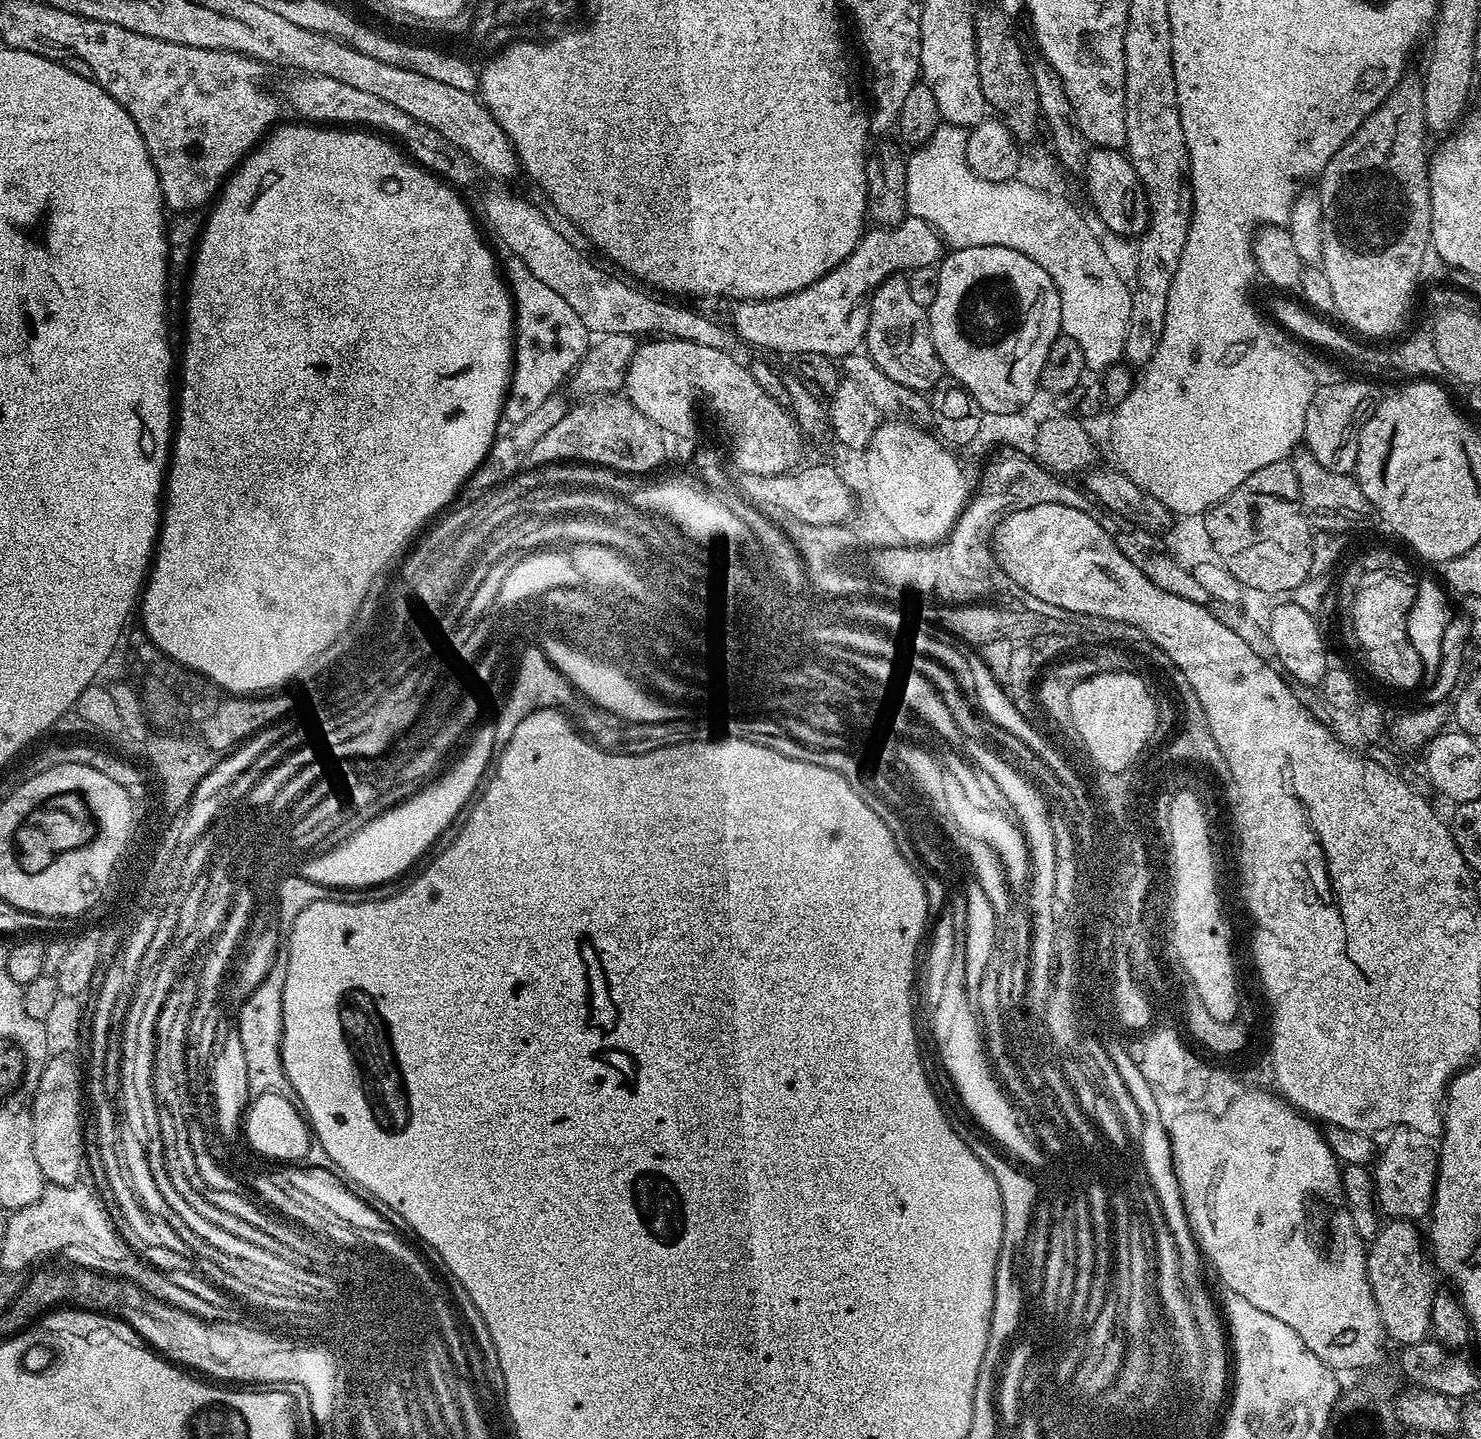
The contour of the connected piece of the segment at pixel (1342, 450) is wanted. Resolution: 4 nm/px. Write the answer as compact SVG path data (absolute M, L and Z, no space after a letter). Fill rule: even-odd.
M1340 380L1337 384L1321 383L1306 410L1303 443L1326 466L1326 470L1351 473L1356 466L1360 430L1377 403L1376 388L1364 380Z

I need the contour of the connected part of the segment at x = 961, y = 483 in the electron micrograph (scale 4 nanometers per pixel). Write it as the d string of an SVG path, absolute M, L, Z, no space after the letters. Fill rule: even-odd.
M900 418L885 419L869 441L872 456L868 456L868 468L872 468L872 484L876 484L880 508L908 536L908 545L937 544L952 531L968 503L968 480L959 462L948 453L951 451L931 431L903 422L908 423Z

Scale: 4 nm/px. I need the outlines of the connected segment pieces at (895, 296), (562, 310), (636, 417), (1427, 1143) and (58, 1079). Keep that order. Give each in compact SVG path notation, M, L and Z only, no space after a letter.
M907 275L888 276L876 288L863 347L878 370L886 374L886 378L894 378L894 382L898 382L903 388L912 389L913 392L927 393L945 375L944 363L938 358L938 350L934 350L928 309L914 302Z
M521 260L509 261L506 280L514 293L514 367L504 407L512 419L520 420L521 416L531 414L545 400L544 396L561 391L560 383L571 377L588 351L590 333L562 294L554 294L546 282L534 278Z
M609 394L595 398L585 399L583 402L573 403L575 412L572 412L568 419L560 421L552 432L544 440L533 448L532 462L533 468L538 469L541 465L559 464L561 462L579 462L588 465L600 465L606 468L616 469L619 472L631 474L647 474L655 468L663 469L667 462L664 459L664 440L660 440L660 432L652 428L650 418L638 410L628 401L627 395Z
M1403 1126L1391 1129L1386 1139L1388 1141L1382 1144L1371 1169L1377 1209L1393 1220L1423 1221L1432 1211L1438 1163L1437 1145L1433 1137Z
M63 1052L57 1056L49 1055L46 1066L42 1070L42 1078L38 1078L38 1090L32 1099L32 1137L34 1138L34 1158L38 1162L38 1170L42 1170L45 1181L49 1185L57 1184L71 1188L81 1179L80 1171L85 1171L86 1143L84 1140L85 1117L80 1116L80 1100L82 1104L82 1085L86 1076L82 1064L71 1052Z

